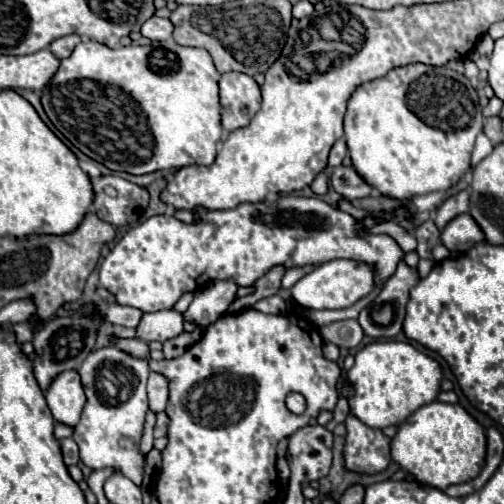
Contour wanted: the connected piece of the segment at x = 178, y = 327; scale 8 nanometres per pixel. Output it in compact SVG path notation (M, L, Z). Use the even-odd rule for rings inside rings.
M160 310L144 314L138 324L138 338L144 342L160 340L166 342L184 330L184 316L176 310Z

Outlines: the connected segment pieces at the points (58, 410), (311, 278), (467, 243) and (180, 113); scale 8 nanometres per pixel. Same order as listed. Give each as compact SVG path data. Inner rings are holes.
M66 370L52 380L48 392L44 394L48 408L54 416L54 420L76 426L80 422L80 414L84 408L84 388L80 384L80 374L76 370Z
M330 260L316 266L310 274L300 278L290 288L290 298L302 308L338 310L338 308L350 308L354 302L370 294L370 290L374 290L374 280L372 280L372 268L368 264L354 260Z
M470 214L456 216L440 234L440 242L450 252L468 252L468 248L476 246L482 240L484 240L484 234Z
M84 40L80 42L68 58L60 62L60 68L56 74L50 78L42 92L42 106L48 116L48 120L56 126L56 130L72 144L76 146L82 154L88 158L104 164L106 168L114 172L128 172L128 174L148 174L156 170L168 170L168 168L182 168L190 164L204 164L210 166L216 158L216 144L222 134L222 124L220 124L220 102L218 102L218 80L220 74L212 64L212 56L204 48L188 48L180 46L174 40L164 40L164 42L154 42L148 46L122 46L122 48L108 48L96 40Z

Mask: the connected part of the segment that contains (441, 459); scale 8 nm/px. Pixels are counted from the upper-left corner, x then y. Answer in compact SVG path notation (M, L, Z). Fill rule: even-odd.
M430 402L398 426L398 432L390 442L390 454L392 460L418 482L446 490L452 484L468 482L478 476L486 456L486 434L460 404Z

